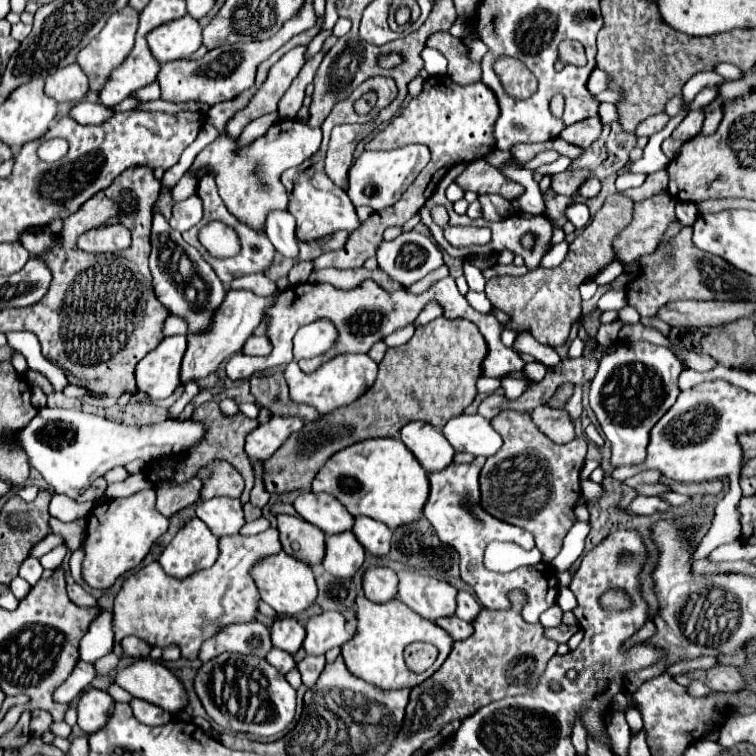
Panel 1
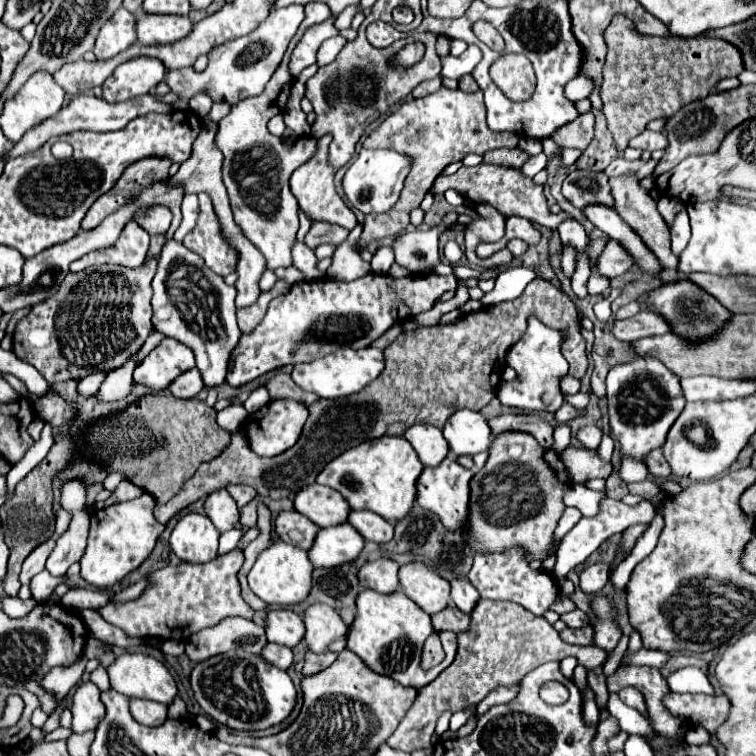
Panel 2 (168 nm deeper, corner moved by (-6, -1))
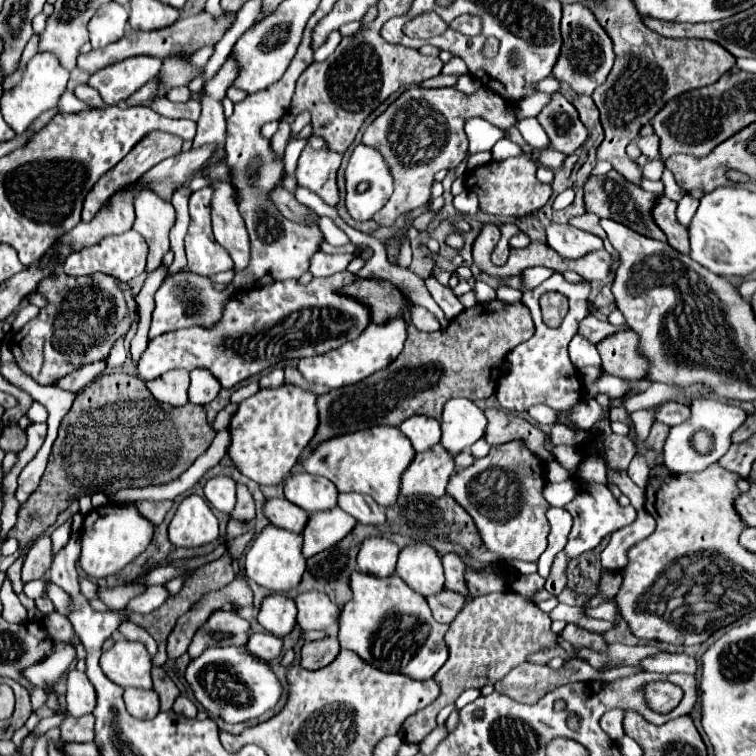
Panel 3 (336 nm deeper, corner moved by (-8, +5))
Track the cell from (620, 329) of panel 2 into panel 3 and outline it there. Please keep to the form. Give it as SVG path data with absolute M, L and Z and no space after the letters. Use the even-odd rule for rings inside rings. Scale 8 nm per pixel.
M588 315L580 321L578 335L586 337L590 343L596 343L596 341L602 341L604 337L608 337L608 333L614 333L616 329L626 329L626 325L624 327L614 327L608 321L598 321L596 317Z

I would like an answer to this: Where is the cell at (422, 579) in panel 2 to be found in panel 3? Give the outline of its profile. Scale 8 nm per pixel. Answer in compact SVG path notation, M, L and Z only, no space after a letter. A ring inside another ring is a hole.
M424 543L406 545L398 555L396 575L400 575L416 593L428 597L444 587L442 561L436 549Z

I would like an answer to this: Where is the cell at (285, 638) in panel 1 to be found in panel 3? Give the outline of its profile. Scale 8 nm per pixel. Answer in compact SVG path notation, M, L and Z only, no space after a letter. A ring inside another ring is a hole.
M272 593L262 599L260 613L258 613L258 623L272 635L284 637L292 631L296 625L296 605L292 599Z

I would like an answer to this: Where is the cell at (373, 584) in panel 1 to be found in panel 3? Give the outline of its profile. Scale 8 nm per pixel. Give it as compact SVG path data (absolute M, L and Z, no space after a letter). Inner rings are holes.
M368 537L358 551L358 569L376 577L388 577L396 569L400 547L384 537Z

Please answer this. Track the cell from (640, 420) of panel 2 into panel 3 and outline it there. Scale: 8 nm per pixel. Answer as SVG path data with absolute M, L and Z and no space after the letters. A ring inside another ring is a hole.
M664 403L656 409L656 419L670 425L670 427L680 425L686 419L690 419L690 407L684 407L678 403Z

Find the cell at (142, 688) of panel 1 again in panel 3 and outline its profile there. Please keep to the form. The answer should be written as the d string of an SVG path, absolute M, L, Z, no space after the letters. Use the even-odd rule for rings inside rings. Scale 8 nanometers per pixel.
M116 641L100 657L100 667L104 675L120 687L140 687L152 689L152 657L142 643Z

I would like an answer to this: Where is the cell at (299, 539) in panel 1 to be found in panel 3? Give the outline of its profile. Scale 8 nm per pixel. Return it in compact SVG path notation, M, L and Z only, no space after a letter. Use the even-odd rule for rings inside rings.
M278 497L266 499L262 505L262 513L272 525L280 529L288 529L292 533L302 533L308 521L308 513L304 513L304 509L292 505L286 499L278 499Z

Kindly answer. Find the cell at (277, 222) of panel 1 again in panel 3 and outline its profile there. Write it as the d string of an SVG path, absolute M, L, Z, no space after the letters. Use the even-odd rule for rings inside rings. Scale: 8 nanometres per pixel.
M318 251L318 253L312 257L310 273L312 273L314 277L330 277L330 275L336 275L336 273L344 271L352 259L354 259L352 253L328 255L328 253Z

